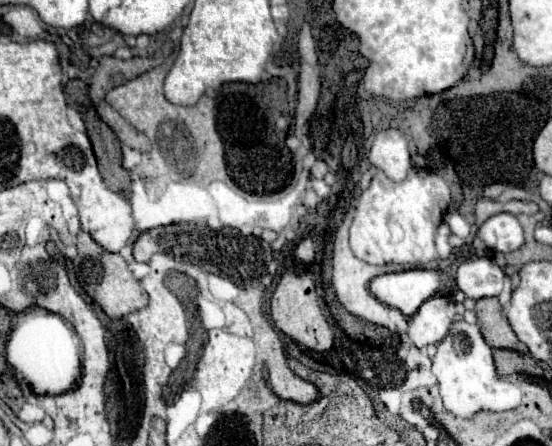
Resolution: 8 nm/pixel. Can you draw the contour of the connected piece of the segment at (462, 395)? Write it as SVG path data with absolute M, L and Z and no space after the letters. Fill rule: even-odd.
M456 320L446 338L438 344L438 352L432 362L432 372L440 384L440 396L444 408L460 418L470 418L474 412L486 408L494 412L516 408L522 400L522 392L512 382L502 382L496 374L492 348L486 344L484 336L478 330L478 324L468 324L464 320Z

